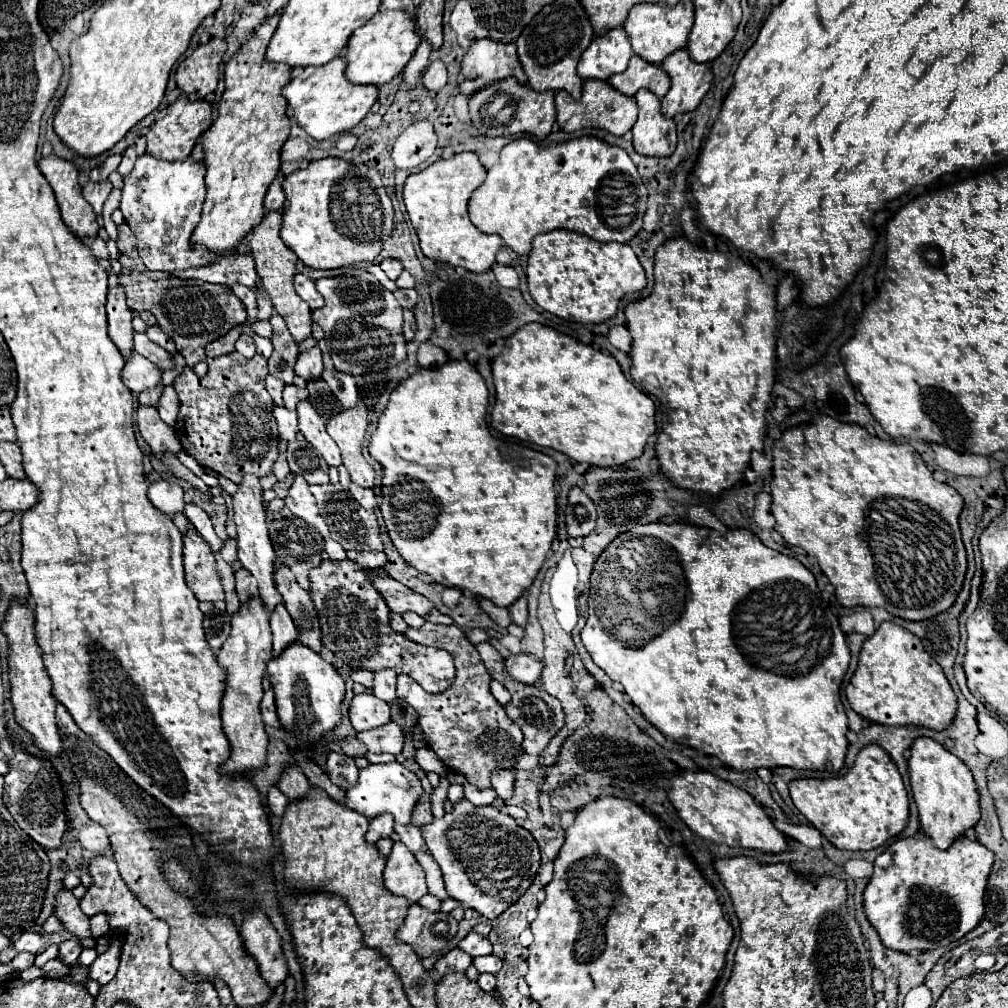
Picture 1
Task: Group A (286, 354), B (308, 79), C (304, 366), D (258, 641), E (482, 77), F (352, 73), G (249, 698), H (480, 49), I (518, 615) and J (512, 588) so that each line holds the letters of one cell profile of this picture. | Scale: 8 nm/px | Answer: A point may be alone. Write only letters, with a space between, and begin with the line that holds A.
A
B
C
D G
E H
F
I
J

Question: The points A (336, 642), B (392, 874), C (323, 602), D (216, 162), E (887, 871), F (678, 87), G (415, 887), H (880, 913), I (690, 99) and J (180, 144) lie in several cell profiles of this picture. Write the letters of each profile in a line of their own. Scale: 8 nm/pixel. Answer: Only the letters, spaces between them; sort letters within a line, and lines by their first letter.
A C
B G
D
E H
F I
J

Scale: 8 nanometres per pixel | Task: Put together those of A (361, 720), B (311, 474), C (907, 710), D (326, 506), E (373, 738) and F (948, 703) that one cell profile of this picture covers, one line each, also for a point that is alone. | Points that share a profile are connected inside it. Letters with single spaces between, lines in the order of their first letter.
A
B
C F
D
E

